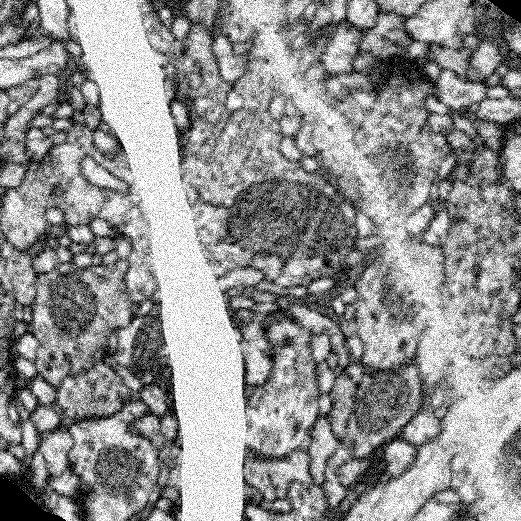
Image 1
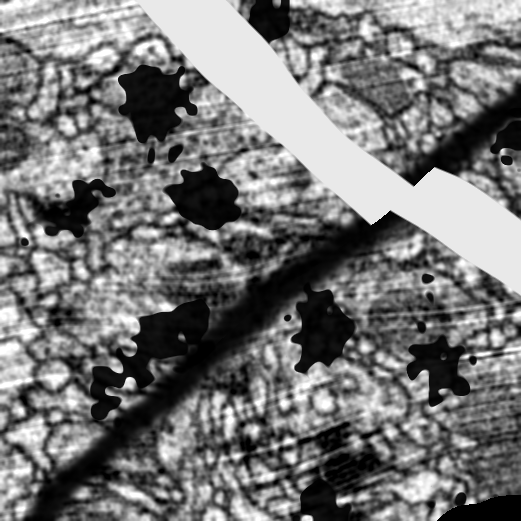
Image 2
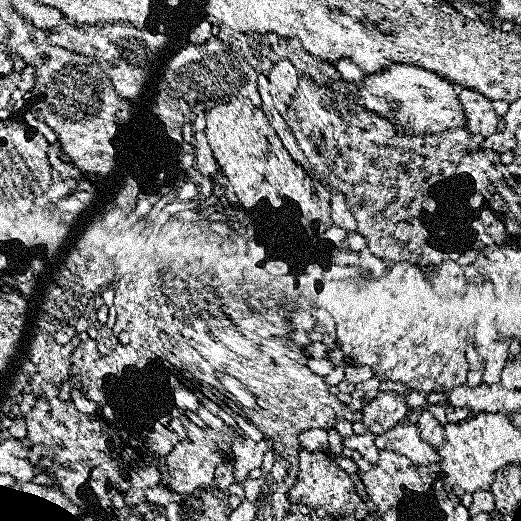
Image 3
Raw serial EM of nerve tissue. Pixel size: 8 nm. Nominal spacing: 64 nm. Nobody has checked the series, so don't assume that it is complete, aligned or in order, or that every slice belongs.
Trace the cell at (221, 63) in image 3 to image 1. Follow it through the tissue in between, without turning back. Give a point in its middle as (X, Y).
(383, 407)

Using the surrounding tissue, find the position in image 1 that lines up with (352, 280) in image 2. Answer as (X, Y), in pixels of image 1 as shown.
(127, 289)

